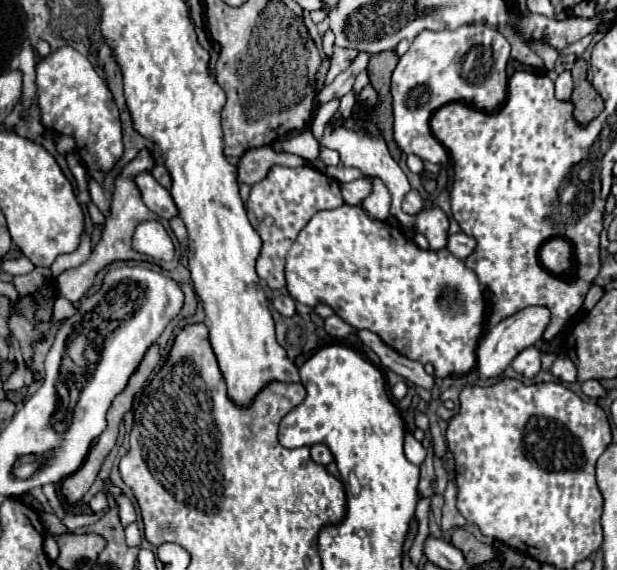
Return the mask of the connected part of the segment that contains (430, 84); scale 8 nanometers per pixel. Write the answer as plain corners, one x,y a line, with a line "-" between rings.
466,24
456,30
422,30
410,44
408,52
398,60
398,66
392,74
392,112
394,112
394,140
404,154
416,154
422,160
432,164
447,165
450,161
448,151
433,135
429,120
430,116
444,104
450,102
466,102
474,108
492,112
506,98
506,64
510,58
508,40
494,28

